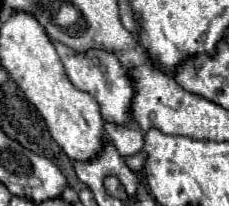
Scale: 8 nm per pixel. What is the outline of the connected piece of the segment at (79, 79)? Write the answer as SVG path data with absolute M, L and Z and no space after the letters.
M54 41L54 47L56 47L56 51L64 63L68 79L78 89L88 91L90 95L96 97L96 101L100 103L100 109L102 109L102 117L114 125L130 125L130 121L132 121L130 105L132 105L132 97L134 97L134 85L132 85L128 71L118 61L118 57L114 53L108 53L102 49L96 49L94 53L90 53L90 57L84 57L84 55L76 53L74 49L70 49L58 41Z

